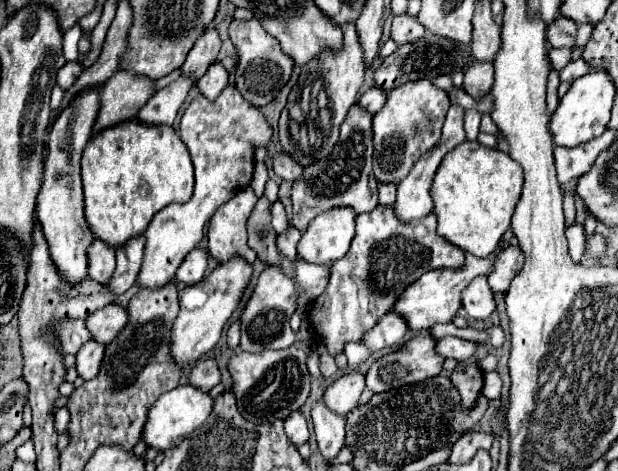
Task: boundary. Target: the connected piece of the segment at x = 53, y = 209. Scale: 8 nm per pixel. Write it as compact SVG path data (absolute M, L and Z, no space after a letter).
M102 86L80 90L72 98L72 102L56 114L56 120L52 122L50 134L48 134L48 158L44 164L44 184L38 194L36 216L38 216L40 228L48 242L52 262L56 262L56 270L60 270L62 280L70 286L78 286L88 278L86 250L96 240L84 216L80 158L86 142L92 136L96 116L100 112L100 92L102 92Z

